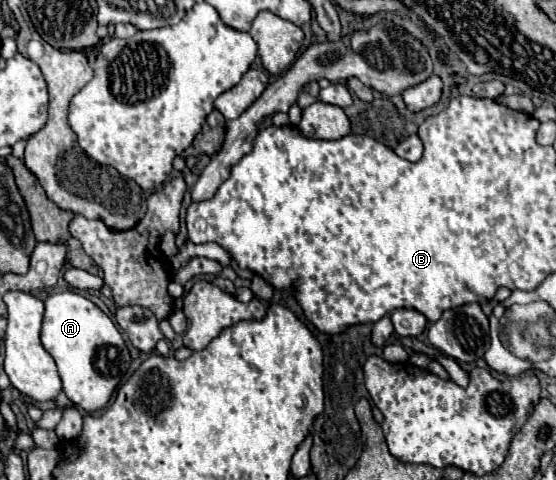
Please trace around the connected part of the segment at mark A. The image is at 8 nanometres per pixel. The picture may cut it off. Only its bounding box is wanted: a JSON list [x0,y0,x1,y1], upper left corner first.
[41,290,131,414]

